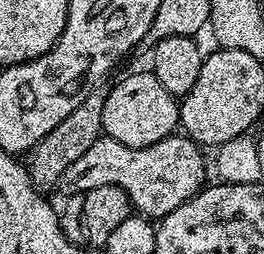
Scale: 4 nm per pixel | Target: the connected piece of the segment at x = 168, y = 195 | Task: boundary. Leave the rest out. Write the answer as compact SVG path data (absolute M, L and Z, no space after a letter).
M184 134L168 136L155 142L155 146L146 148L123 146L123 142L115 142L110 136L102 135L93 146L88 147L75 162L71 163L67 170L64 170L59 188L65 191L65 194L72 194L95 190L95 186L119 186L129 196L138 213L149 218L160 218L171 214L171 210L183 206L183 202L187 202L196 192L201 191L206 183L204 154L206 155L202 145L195 143L190 136Z

